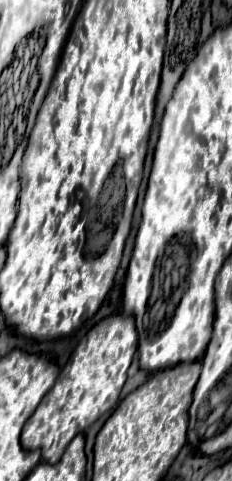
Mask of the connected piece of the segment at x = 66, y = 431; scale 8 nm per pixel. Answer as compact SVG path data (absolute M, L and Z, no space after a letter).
M109 316L91 328L61 370L55 386L47 392L47 398L43 398L35 414L27 420L21 446L25 450L41 450L45 462L57 464L69 442L117 404L135 352L137 330L131 316Z

